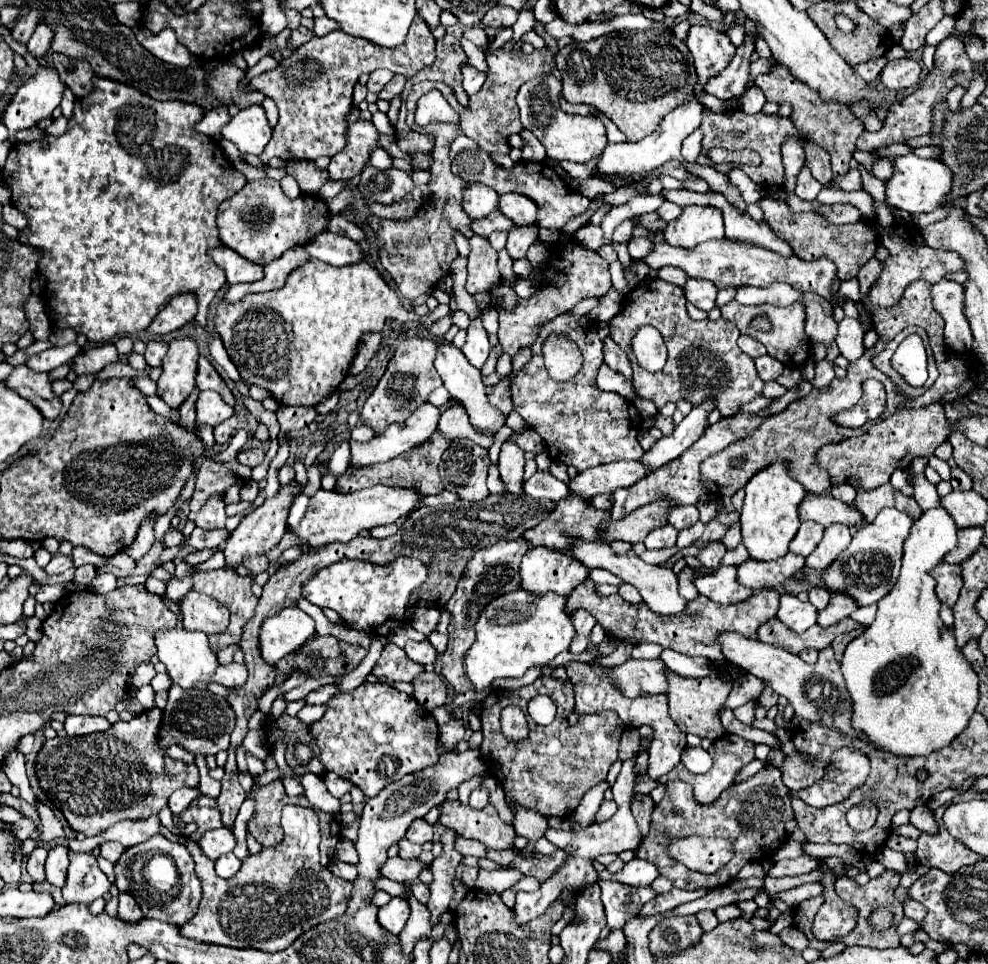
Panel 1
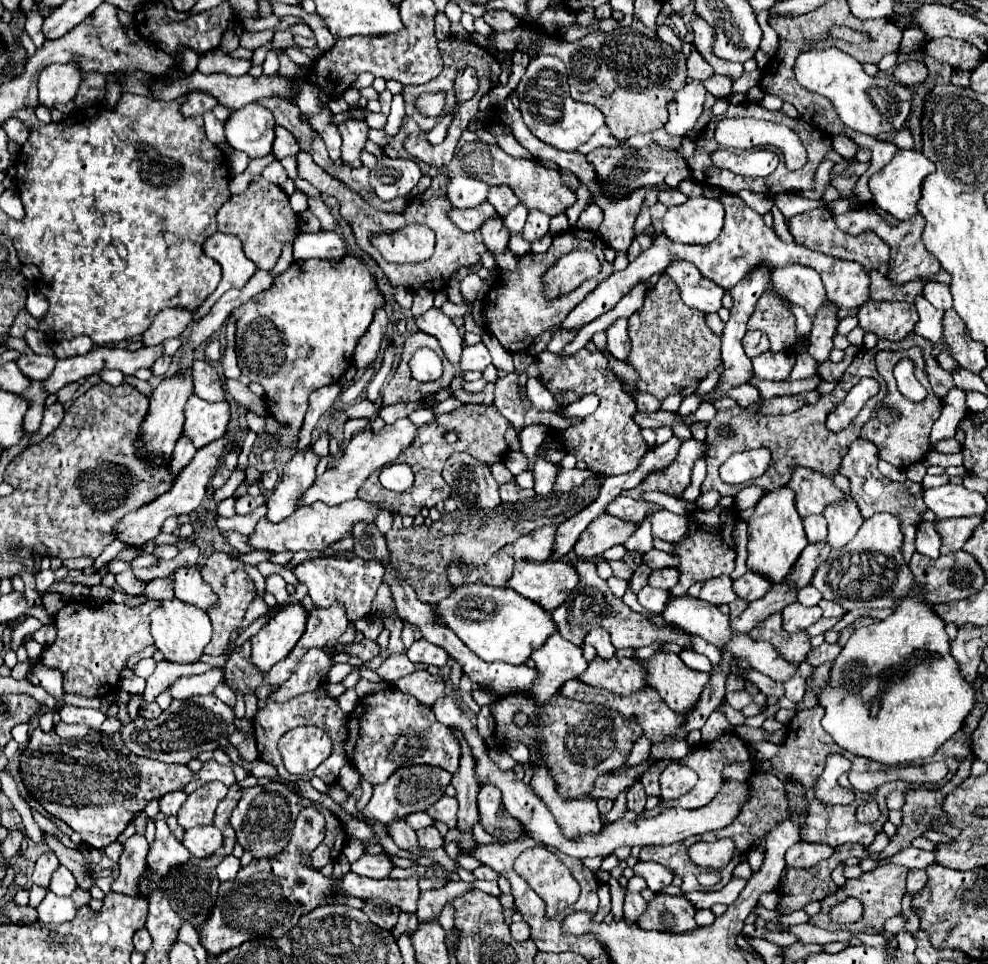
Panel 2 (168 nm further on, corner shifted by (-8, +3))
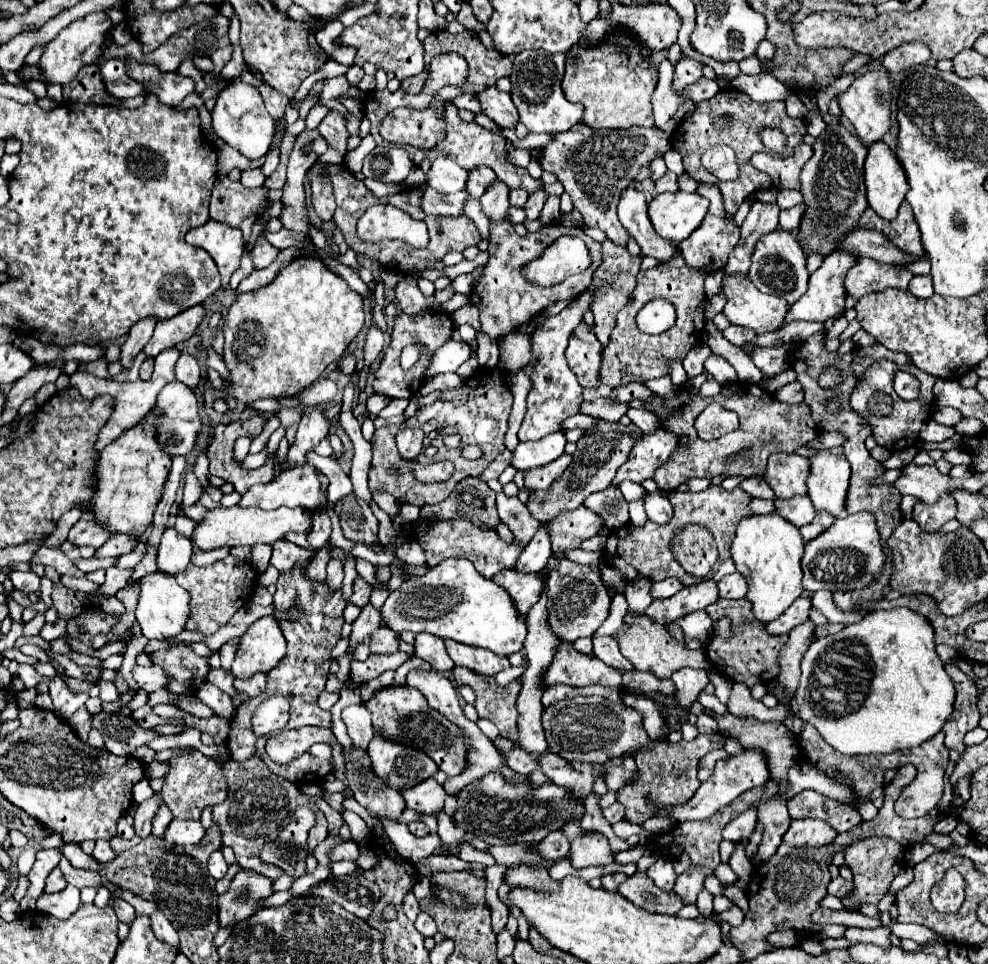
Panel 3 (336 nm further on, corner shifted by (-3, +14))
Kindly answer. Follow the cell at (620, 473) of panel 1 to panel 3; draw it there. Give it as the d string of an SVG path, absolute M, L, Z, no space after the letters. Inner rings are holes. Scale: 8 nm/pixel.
M563 453L559 459L547 463L547 465L541 465L541 467L535 467L535 469L527 469L525 471L525 487L527 489L549 489L549 485L559 477L559 473L565 471L565 467L571 463L571 455Z

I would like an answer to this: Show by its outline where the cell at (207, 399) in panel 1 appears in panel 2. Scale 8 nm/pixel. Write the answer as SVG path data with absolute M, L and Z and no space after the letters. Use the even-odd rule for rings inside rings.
M190 396L186 404L184 432L192 438L196 448L202 448L224 436L230 422L228 402L208 402Z

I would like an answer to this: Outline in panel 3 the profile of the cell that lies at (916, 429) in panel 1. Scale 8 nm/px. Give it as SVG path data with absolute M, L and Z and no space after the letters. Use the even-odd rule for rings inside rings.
M887 359L875 361L867 373L863 373L863 377L857 381L855 391L851 395L851 407L861 413L861 417L865 421L871 423L873 429L873 437L877 441L877 445L885 447L887 451L899 451L899 449L907 449L919 443L919 429L923 425L923 421L931 415L931 409L935 405L935 395L933 395L933 385L935 385L935 377L923 373L920 369L909 369L909 365L901 367L895 365ZM897 371L909 372L918 379L920 383L920 393L917 399L913 401L903 401L901 397L897 397L897 393L893 391L893 377Z

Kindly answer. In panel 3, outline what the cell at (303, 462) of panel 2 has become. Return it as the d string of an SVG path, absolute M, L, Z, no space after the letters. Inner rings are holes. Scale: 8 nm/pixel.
M313 407L305 411L297 427L295 445L291 445L289 449L289 461L305 463L305 453L311 451L321 439L325 439L329 429L331 429L331 421L325 417L321 407Z

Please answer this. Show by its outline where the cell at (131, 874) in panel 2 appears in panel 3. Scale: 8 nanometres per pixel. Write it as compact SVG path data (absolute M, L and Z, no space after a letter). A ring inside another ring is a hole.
M95 841L95 849L91 853L91 857L95 857L99 863L107 863L107 861L113 861L115 859L115 853L111 849L111 845L107 841Z

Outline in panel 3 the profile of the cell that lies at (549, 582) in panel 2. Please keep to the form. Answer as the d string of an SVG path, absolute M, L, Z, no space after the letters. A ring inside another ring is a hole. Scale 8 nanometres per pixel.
M503 569L499 571L493 581L507 589L509 597L515 601L515 607L519 609L521 617L527 615L527 611L539 601L541 589L543 589L543 581L539 577L539 573L519 573L515 569Z

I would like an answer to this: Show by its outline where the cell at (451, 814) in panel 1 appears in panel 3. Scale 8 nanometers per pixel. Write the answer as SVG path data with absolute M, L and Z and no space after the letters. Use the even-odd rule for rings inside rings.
M429 777L427 781L421 781L419 785L413 785L411 789L401 789L403 799L407 801L407 809L413 809L417 813L437 813L445 803L445 789Z

